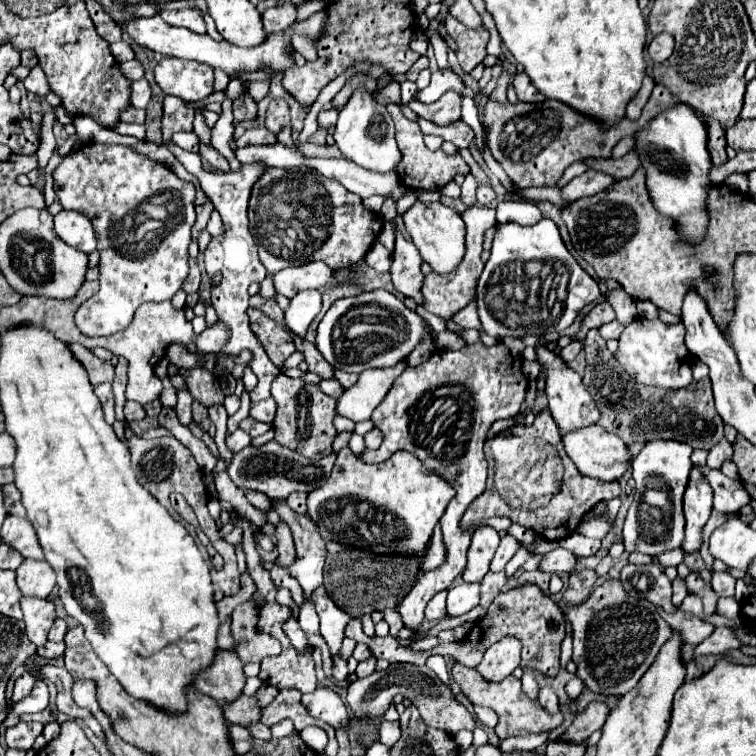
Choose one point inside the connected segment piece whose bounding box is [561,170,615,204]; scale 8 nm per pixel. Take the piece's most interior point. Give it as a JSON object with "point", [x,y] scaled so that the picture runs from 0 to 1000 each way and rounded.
{"point":[780,241]}

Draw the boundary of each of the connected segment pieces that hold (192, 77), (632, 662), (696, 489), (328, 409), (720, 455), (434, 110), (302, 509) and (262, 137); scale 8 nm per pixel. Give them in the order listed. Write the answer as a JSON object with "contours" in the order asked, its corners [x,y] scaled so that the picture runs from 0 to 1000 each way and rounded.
{"contours":[[[[216,77],[205,87],[205,108],[218,124],[263,135],[282,122],[282,90],[255,79]]],[[[803,767],[790,775],[782,788],[769,799],[750,799],[745,812],[758,831],[758,876],[763,878],[763,894],[784,913],[795,918],[827,918],[848,899],[848,894],[866,876],[874,854],[890,841],[885,825],[869,812],[869,804],[840,791],[840,799],[829,799],[832,788],[824,780],[821,767]]],[[[914,622],[911,640],[903,656],[903,677],[906,677],[906,714],[903,730],[919,733],[927,728],[930,720],[930,696],[935,693],[943,675],[943,646],[933,635],[925,622]]],[[[369,495],[361,503],[358,524],[366,532],[366,548],[361,556],[361,582],[366,582],[377,593],[388,593],[406,606],[419,601],[435,601],[440,595],[440,582],[446,569],[440,563],[440,553],[446,550],[446,529],[427,521],[419,508],[406,508],[398,500],[382,500],[380,495]]],[[[956,579],[951,587],[946,587],[946,590],[938,595],[935,616],[940,616],[940,619],[954,619],[956,608],[959,608],[959,606],[967,606],[967,601],[970,601],[970,593],[967,593],[967,587],[962,585],[962,579]]],[[[586,124],[578,135],[570,135],[570,138],[562,138],[562,135],[544,130],[538,135],[538,140],[549,151],[554,151],[554,153],[575,161],[575,164],[591,164],[594,161],[594,124]]],[[[388,651],[388,653],[380,659],[380,667],[382,667],[385,675],[390,675],[390,677],[396,677],[396,680],[403,680],[403,677],[406,677],[403,661],[406,661],[406,653],[403,653],[403,651]]],[[[332,169],[327,172],[311,190],[313,193],[348,193],[348,190],[364,190],[366,183],[353,169]]]]}

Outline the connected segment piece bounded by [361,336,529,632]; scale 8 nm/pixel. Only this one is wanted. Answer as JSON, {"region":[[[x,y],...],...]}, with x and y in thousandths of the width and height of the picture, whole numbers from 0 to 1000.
{"region":[[[660,447],[655,458],[626,455],[612,458],[607,476],[599,476],[599,466],[578,463],[570,474],[549,487],[538,487],[512,519],[509,529],[493,542],[493,561],[507,571],[507,587],[499,595],[483,595],[478,608],[485,614],[501,614],[525,595],[549,601],[565,622],[581,627],[602,646],[602,659],[591,667],[583,683],[586,717],[591,722],[591,741],[578,754],[562,757],[549,778],[536,788],[528,802],[533,828],[552,836],[560,823],[560,807],[565,796],[583,780],[594,778],[615,754],[615,733],[623,717],[626,698],[612,704],[607,688],[618,669],[642,648],[644,608],[639,603],[639,585],[647,563],[660,553],[679,553],[687,548],[694,529],[698,500],[689,492],[689,466],[694,455],[687,447]]]}

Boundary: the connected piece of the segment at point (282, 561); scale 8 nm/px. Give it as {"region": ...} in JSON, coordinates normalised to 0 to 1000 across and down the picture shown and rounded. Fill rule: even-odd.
{"region":[[[372,690],[369,696],[366,696],[366,704],[364,704],[364,709],[366,709],[366,720],[364,720],[364,725],[366,725],[366,730],[369,730],[369,735],[366,735],[366,741],[361,743],[361,749],[372,749],[372,751],[382,751],[382,746],[388,746],[388,741],[390,741],[390,722],[388,722],[388,712],[385,712],[385,701],[382,701],[382,696],[377,696],[377,690]]]}

